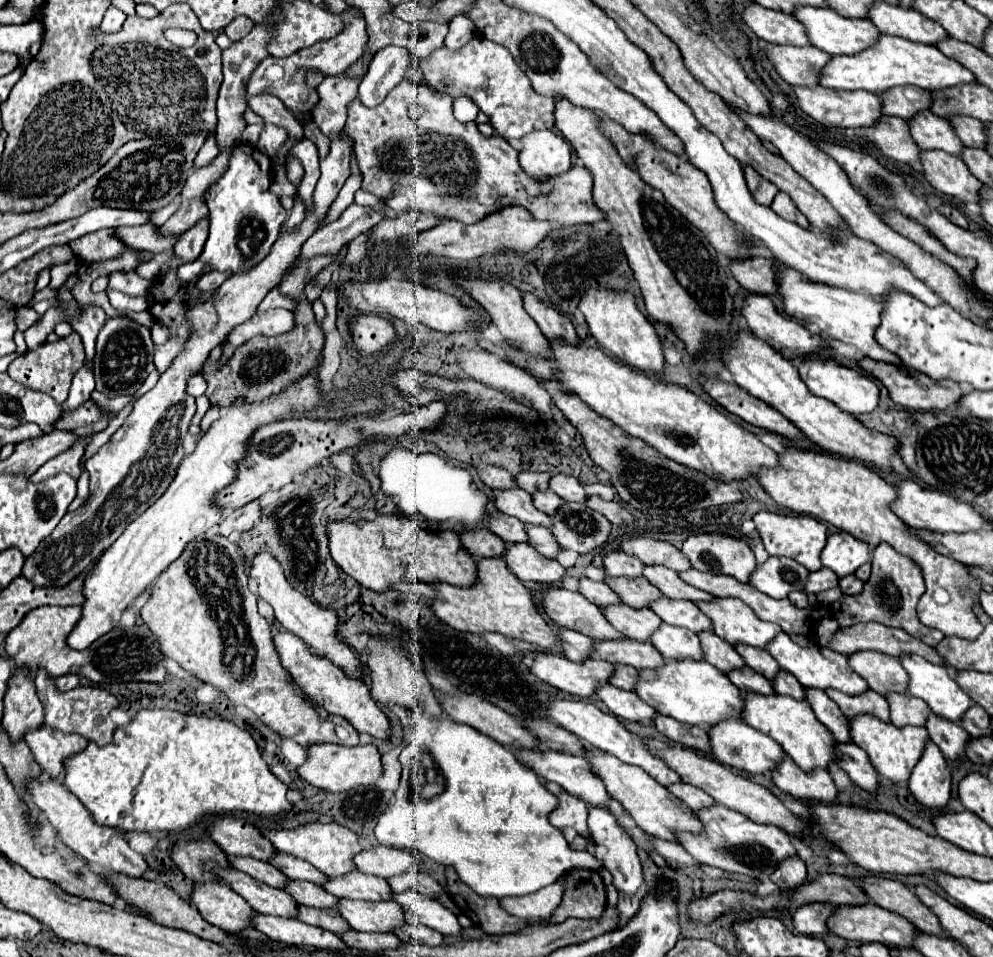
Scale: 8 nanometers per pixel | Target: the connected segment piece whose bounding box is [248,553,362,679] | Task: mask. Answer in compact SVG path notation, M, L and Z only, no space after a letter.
M258 553L258 555L252 559L252 565L250 565L248 575L258 581L258 595L260 595L262 599L266 599L266 601L274 607L276 619L282 623L282 627L284 627L286 631L296 633L298 637L302 637L302 639L312 647L312 651L316 651L318 655L328 657L334 665L344 667L350 677L356 677L356 679L362 677L362 667L360 667L362 661L360 661L360 655L358 655L356 651L352 651L352 649L344 643L344 639L338 639L338 637L336 637L336 625L338 625L336 613L330 611L330 609L318 607L314 601L310 601L308 597L304 597L302 593L298 593L298 591L286 581L280 563L278 563L270 553Z

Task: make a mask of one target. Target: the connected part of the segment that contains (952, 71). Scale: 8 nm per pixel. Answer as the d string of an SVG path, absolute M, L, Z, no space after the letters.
M880 35L880 41L856 55L836 55L820 73L822 87L838 89L838 91L856 91L866 89L870 93L882 95L898 85L916 85L926 91L940 91L946 87L954 87L960 83L976 83L972 71L964 69L958 61L946 57L934 45L916 45L912 41L904 41L902 37Z

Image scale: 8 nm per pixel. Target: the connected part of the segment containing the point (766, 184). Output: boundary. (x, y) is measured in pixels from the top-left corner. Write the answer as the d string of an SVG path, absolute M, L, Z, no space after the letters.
M744 167L744 177L746 177L746 183L748 183L748 189L752 193L752 197L762 203L762 205L770 205L772 203L772 197L778 193L778 187L770 181L766 181L764 177L760 177L752 167Z

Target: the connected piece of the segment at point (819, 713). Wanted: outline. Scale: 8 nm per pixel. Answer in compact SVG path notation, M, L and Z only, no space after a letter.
M808 689L808 703L812 705L816 717L832 731L832 735L838 743L852 743L848 717L844 717L844 713L840 713L840 707L824 691Z

